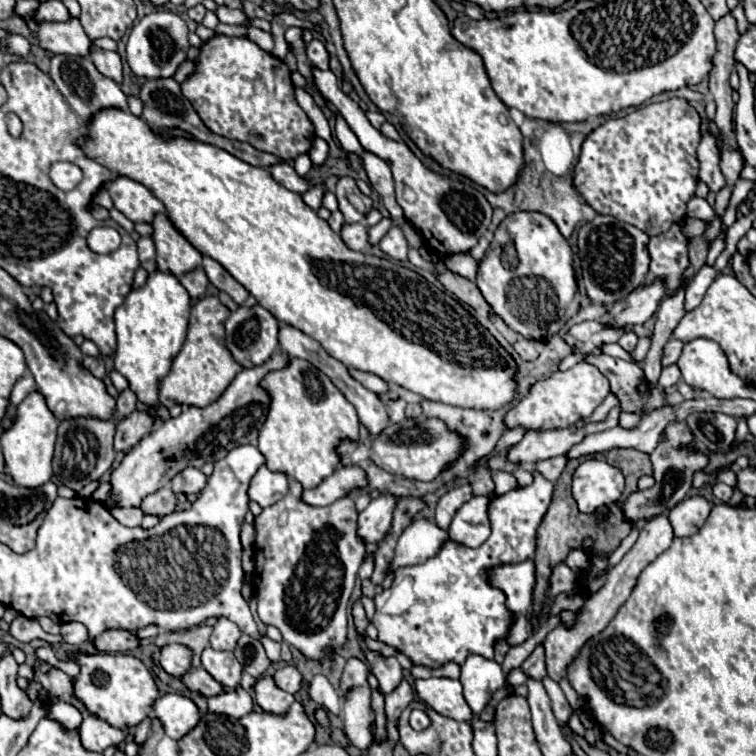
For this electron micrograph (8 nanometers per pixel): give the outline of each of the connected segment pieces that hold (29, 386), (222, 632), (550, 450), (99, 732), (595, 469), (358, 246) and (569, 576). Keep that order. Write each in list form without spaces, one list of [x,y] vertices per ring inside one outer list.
[[[27,370],[25,374],[23,374],[23,378],[21,380],[17,380],[17,384],[13,386],[13,390],[11,390],[11,398],[9,398],[9,404],[11,406],[17,406],[29,392],[33,392],[35,390],[35,380],[33,380],[33,376],[31,376],[31,372]]]
[[[219,618],[217,624],[213,626],[213,634],[211,634],[211,646],[215,650],[233,650],[237,640],[241,636],[241,630],[237,628],[235,622],[227,620],[227,618]]]
[[[615,406],[609,410],[609,414],[603,422],[589,422],[581,428],[561,428],[557,432],[525,432],[523,440],[517,446],[509,448],[507,458],[511,462],[519,462],[519,464],[523,464],[523,462],[535,464],[539,460],[567,454],[569,448],[579,444],[585,436],[619,426],[619,414],[621,414],[621,410]]]
[[[93,714],[85,716],[79,732],[81,732],[81,742],[85,744],[85,748],[93,752],[103,752],[109,746],[119,746],[131,734],[129,728],[115,728]]]
[[[589,458],[573,474],[573,496],[579,511],[595,514],[599,508],[615,504],[623,494],[623,476],[603,460]]]
[[[345,224],[341,230],[341,238],[343,242],[351,248],[351,250],[367,250],[369,248],[369,238],[367,238],[367,228],[363,224]]]
[[[557,564],[553,570],[551,570],[551,576],[549,576],[549,592],[553,596],[561,594],[561,592],[571,592],[575,590],[579,584],[579,576],[567,566],[567,564]]]

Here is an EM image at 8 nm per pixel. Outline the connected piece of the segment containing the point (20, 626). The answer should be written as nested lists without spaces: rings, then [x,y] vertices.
[[[17,616],[17,618],[9,624],[9,634],[11,634],[13,638],[17,638],[19,642],[29,642],[29,640],[33,640],[33,638],[41,638],[41,640],[45,640],[45,642],[49,642],[49,644],[61,642],[61,636],[59,636],[59,634],[57,634],[57,636],[51,636],[51,634],[43,632],[37,620],[25,618],[25,616]]]

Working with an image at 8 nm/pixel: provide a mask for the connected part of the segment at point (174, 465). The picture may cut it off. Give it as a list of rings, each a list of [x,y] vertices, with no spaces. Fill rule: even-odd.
[[[275,354],[271,356],[271,360],[257,368],[241,370],[229,384],[229,388],[215,402],[211,402],[205,408],[183,406],[181,416],[165,420],[159,428],[143,436],[141,442],[125,454],[121,466],[115,468],[111,474],[111,484],[117,492],[119,506],[139,506],[147,494],[153,494],[159,488],[163,488],[177,472],[189,466],[201,468],[205,462],[217,462],[225,458],[227,452],[237,446],[253,444],[259,436],[261,424],[265,422],[263,406],[265,416],[269,410],[269,396],[265,390],[261,390],[259,382],[265,376],[265,372],[283,368],[285,364],[287,356]]]

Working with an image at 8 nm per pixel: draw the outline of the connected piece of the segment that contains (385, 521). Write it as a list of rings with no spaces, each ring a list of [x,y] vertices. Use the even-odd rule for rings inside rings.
[[[385,492],[379,498],[371,500],[363,512],[359,512],[359,536],[367,544],[379,542],[387,534],[391,520],[393,520],[397,500],[399,498],[395,494]]]

